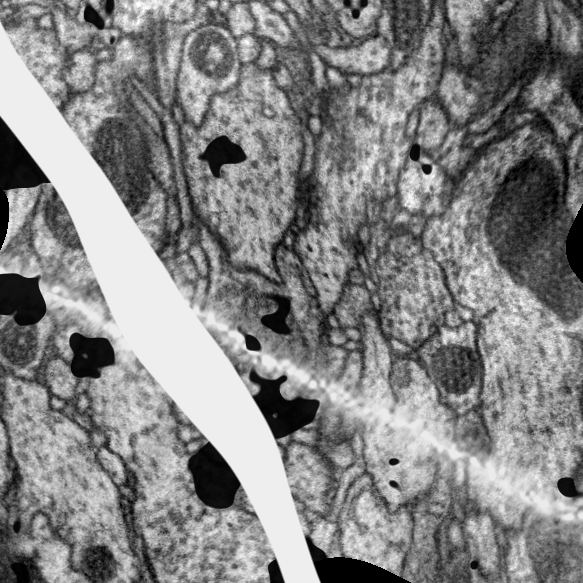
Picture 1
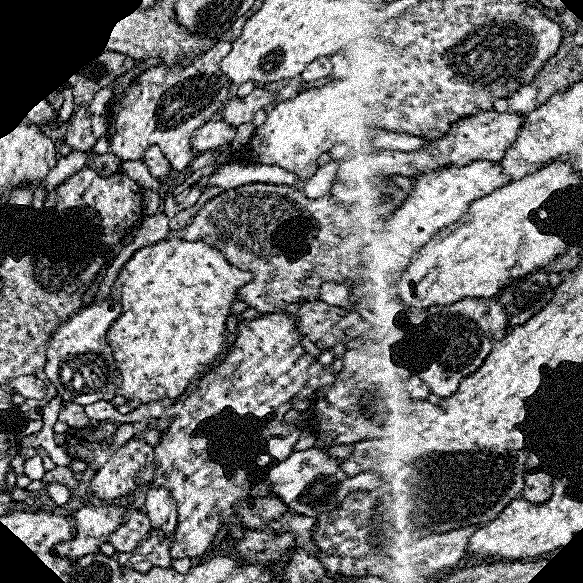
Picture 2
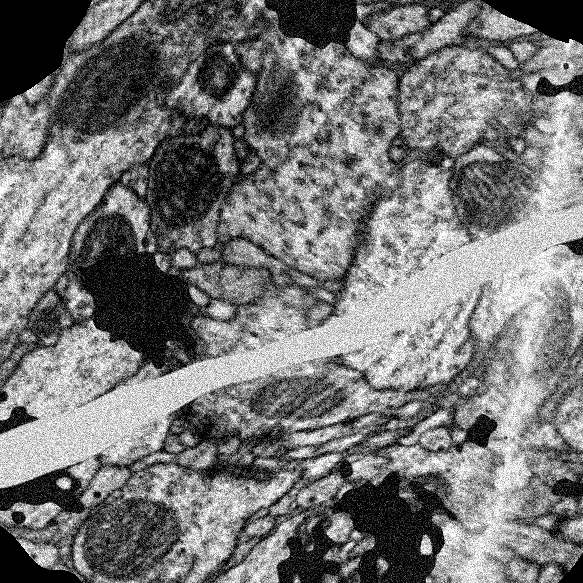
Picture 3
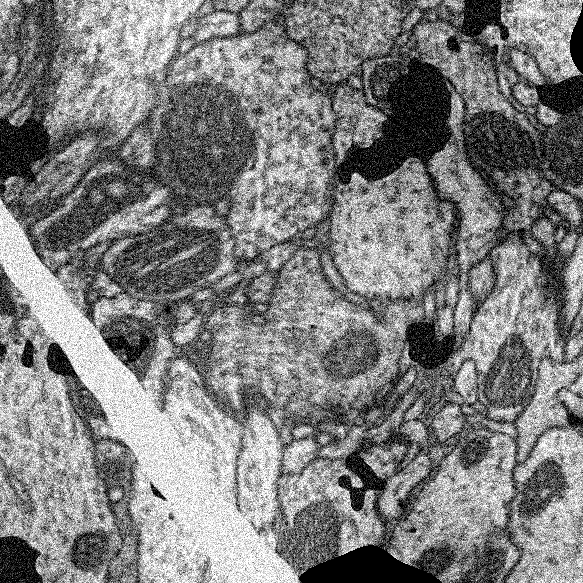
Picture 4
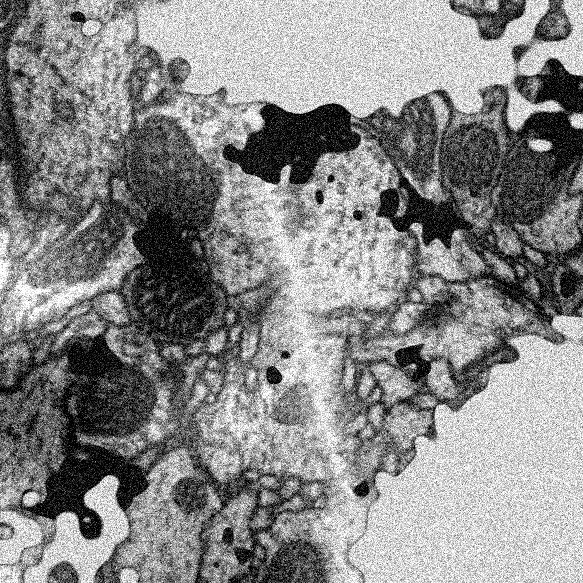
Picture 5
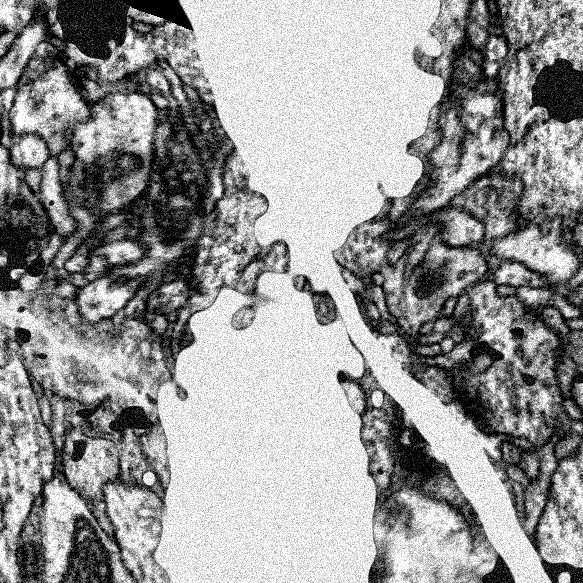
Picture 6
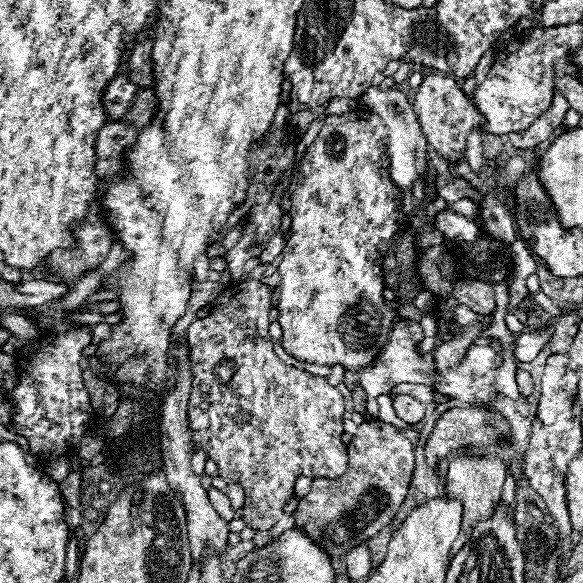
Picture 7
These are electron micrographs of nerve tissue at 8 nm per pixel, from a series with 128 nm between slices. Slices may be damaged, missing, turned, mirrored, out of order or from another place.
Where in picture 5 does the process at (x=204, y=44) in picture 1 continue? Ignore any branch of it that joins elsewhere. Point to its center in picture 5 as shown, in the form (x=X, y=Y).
(x=412, y=121)

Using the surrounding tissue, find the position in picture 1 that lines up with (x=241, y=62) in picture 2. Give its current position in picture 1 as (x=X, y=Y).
(x=37, y=414)

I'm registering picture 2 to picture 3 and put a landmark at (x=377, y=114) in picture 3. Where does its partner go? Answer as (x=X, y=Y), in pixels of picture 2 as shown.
(x=170, y=462)

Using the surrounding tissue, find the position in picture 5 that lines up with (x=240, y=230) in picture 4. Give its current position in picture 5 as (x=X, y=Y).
(x=223, y=265)

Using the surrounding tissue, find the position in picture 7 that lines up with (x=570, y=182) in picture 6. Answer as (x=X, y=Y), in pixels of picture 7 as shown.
(x=27, y=206)

